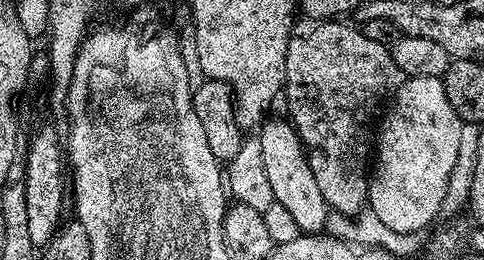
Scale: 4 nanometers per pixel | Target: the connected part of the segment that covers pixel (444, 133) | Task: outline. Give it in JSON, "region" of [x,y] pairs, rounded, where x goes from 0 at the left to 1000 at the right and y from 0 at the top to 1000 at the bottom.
{"region":[[[866,292],[864,300],[839,296],[831,312],[829,327],[820,335],[820,358],[812,365],[802,396],[800,419],[785,458],[783,496],[775,515],[775,619],[767,638],[762,773],[758,781],[760,804],[764,812],[771,804],[771,815],[767,815],[771,838],[781,838],[800,873],[814,881],[816,892],[845,896],[853,908],[864,896],[862,885],[874,881],[895,835],[905,835],[911,823],[915,754],[924,754],[924,708],[932,692],[932,662],[940,646],[940,615],[948,615],[948,523],[952,519],[955,481],[952,450],[940,431],[940,415],[932,415],[932,385],[924,385],[924,354],[913,304],[893,300],[890,292]]]}

